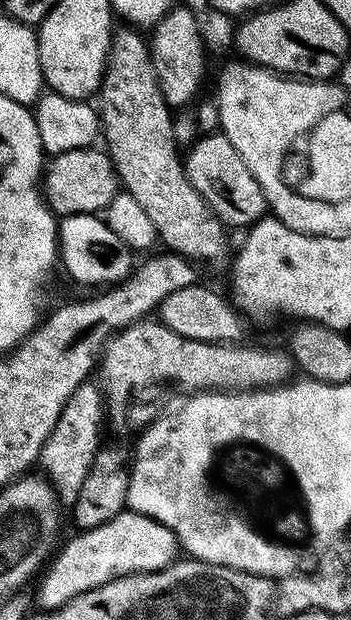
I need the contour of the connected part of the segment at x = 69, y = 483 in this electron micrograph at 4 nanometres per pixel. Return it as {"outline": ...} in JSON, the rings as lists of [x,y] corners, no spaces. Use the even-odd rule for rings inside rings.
{"outline":[[[87,380],[80,383],[72,396],[68,396],[68,404],[64,404],[64,412],[60,412],[60,420],[56,420],[56,428],[52,428],[48,440],[44,440],[37,465],[42,466],[41,473],[58,493],[58,501],[63,507],[73,508],[76,496],[80,496],[80,487],[88,477],[88,468],[92,468],[94,454],[104,442],[102,426],[104,430],[105,416],[102,391],[97,381]]]}

